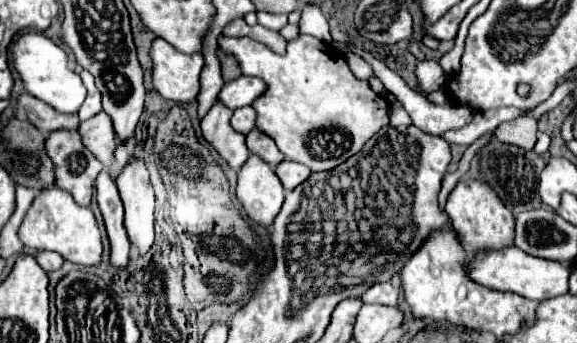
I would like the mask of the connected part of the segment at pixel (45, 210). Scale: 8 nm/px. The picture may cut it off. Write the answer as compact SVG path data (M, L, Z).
M59 187L45 189L35 197L19 229L19 239L25 243L25 247L31 247L35 251L57 251L67 261L83 267L97 267L103 255L101 233L93 211L77 205L73 197Z

